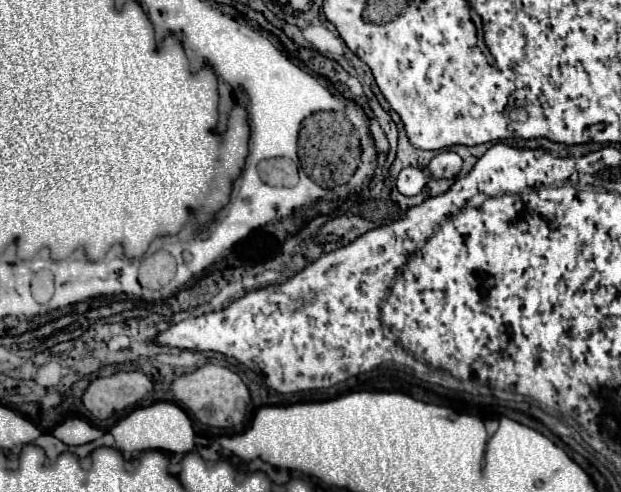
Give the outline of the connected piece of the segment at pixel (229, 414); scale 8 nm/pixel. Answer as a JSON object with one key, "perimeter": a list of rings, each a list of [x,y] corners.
{"perimeter":[[[206,363],[190,373],[176,377],[170,383],[170,391],[182,403],[182,407],[188,409],[200,423],[220,429],[232,429],[240,425],[246,413],[246,405],[250,403],[250,393],[244,381],[234,371],[214,363]]]}

